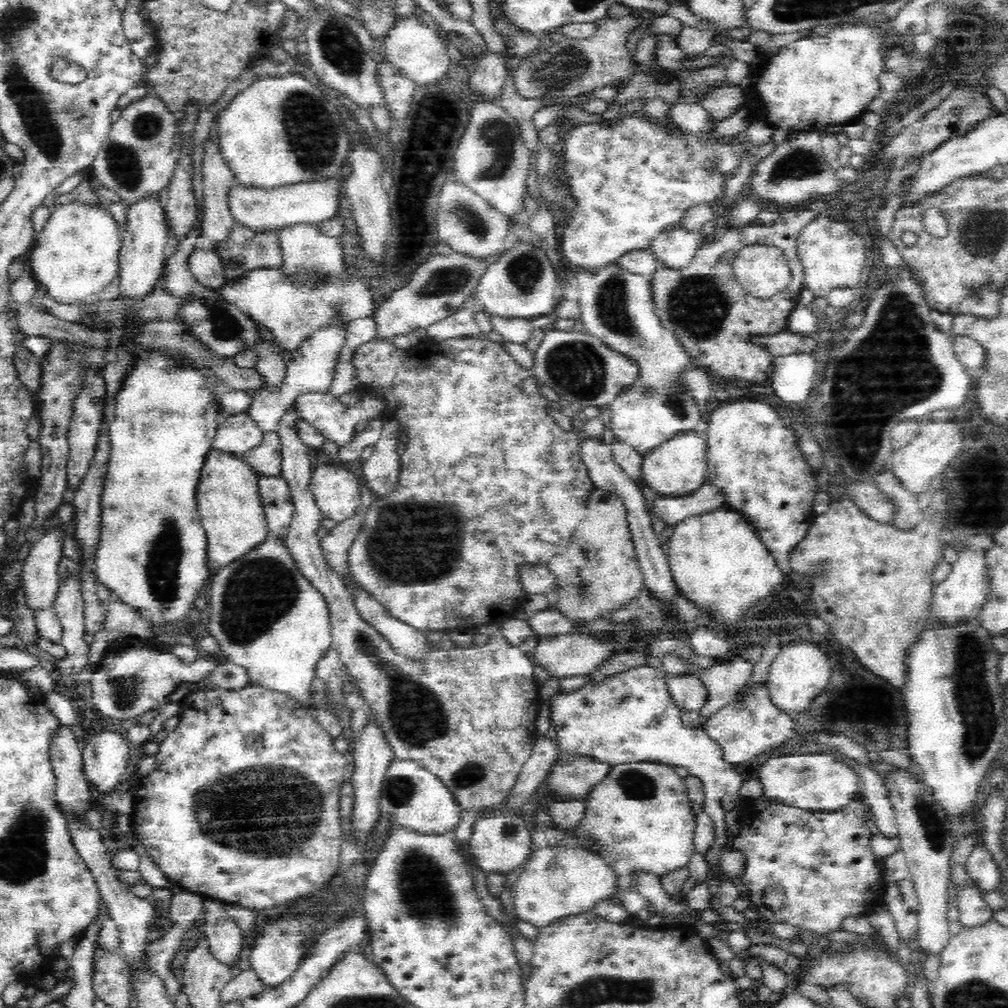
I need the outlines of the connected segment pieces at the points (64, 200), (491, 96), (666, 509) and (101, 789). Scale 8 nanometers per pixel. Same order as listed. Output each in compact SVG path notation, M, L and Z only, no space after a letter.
M84 171L82 180L76 188L68 193L56 195L53 207L60 208L64 204L77 202L78 204L83 204L83 206L105 210L105 212L112 214L112 207L115 204L104 203L102 196L98 194L98 190L102 190L102 187L104 187L104 183L98 177L93 176L93 172Z
M487 51L469 80L470 92L480 100L495 102L503 90L507 73L500 57Z
M702 486L697 492L684 497L660 496L650 506L651 516L659 518L666 526L674 528L692 516L702 516L722 507L722 495L716 487Z
M104 731L92 735L83 749L85 777L95 794L117 791L126 772L131 746L120 735Z

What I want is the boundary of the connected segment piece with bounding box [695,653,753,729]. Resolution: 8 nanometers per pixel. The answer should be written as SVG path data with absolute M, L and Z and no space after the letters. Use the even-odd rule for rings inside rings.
M738 654L731 658L729 662L716 662L710 667L698 669L695 671L698 677L706 685L708 689L708 702L707 706L699 713L701 715L702 722L699 724L703 728L703 722L712 714L716 714L720 708L736 702L740 692L744 690L744 686L750 682L753 674L753 666L740 659Z

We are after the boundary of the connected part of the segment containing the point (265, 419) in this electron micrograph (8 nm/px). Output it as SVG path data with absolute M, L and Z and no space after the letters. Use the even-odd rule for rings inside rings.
M328 326L318 330L310 340L306 340L300 348L294 351L294 360L286 364L286 380L280 386L262 388L252 392L252 404L248 410L249 416L262 431L263 435L277 433L284 413L294 405L300 394L326 393L333 379L333 368L337 361L339 348L342 348L346 326Z

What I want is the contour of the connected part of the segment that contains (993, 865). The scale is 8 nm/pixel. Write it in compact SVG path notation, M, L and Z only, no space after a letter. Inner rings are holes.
M983 841L972 850L972 856L966 864L970 876L968 880L976 879L980 889L986 892L1004 890L1005 878L1001 869Z

